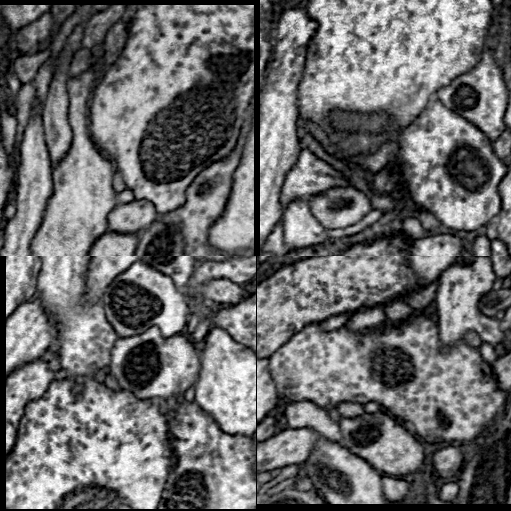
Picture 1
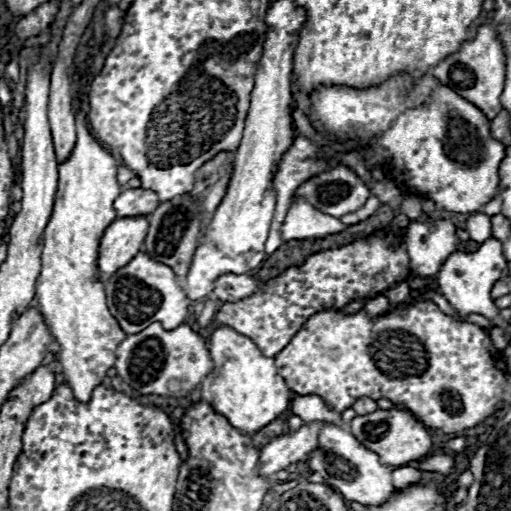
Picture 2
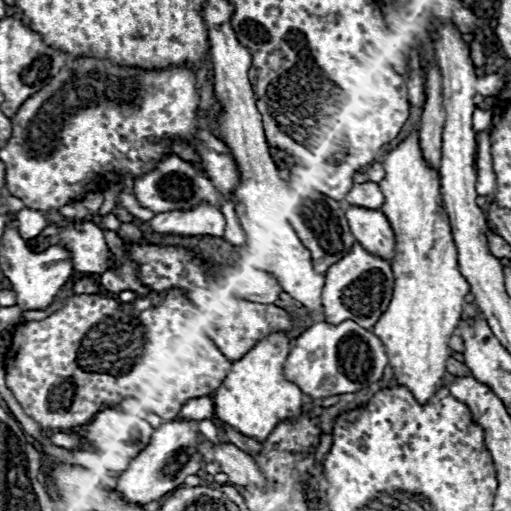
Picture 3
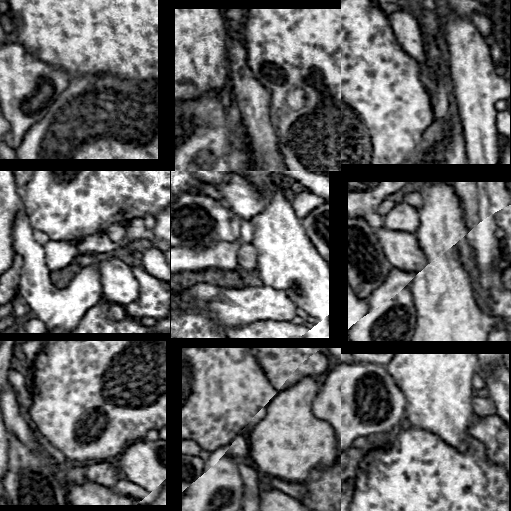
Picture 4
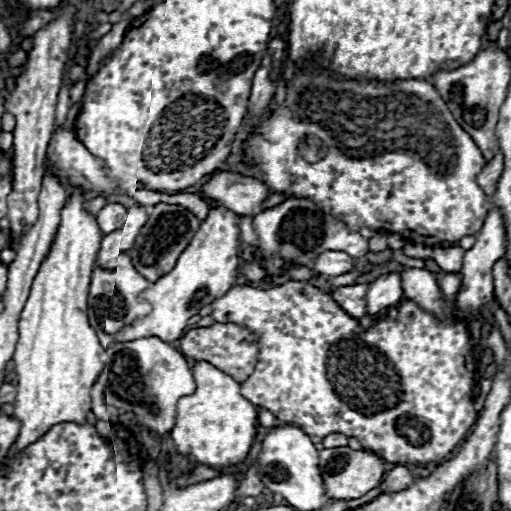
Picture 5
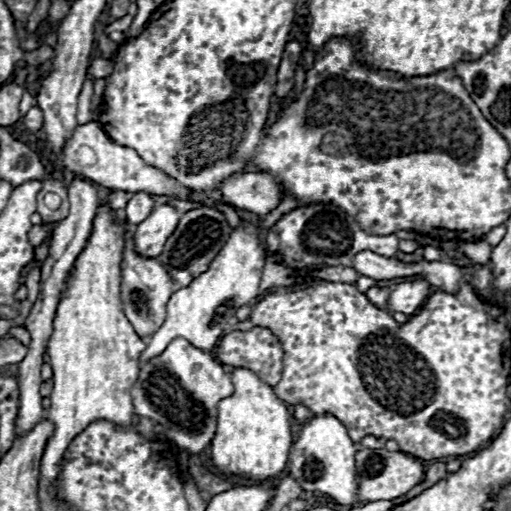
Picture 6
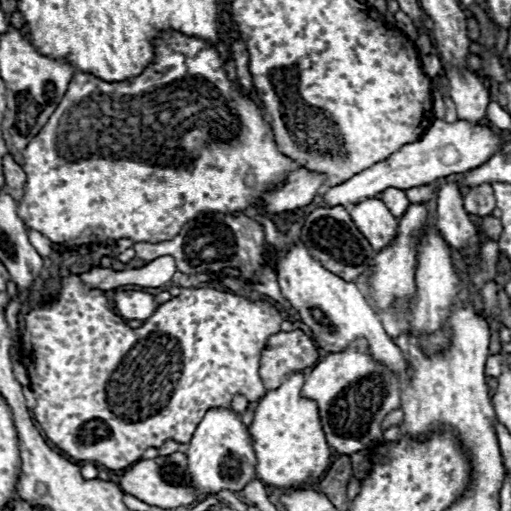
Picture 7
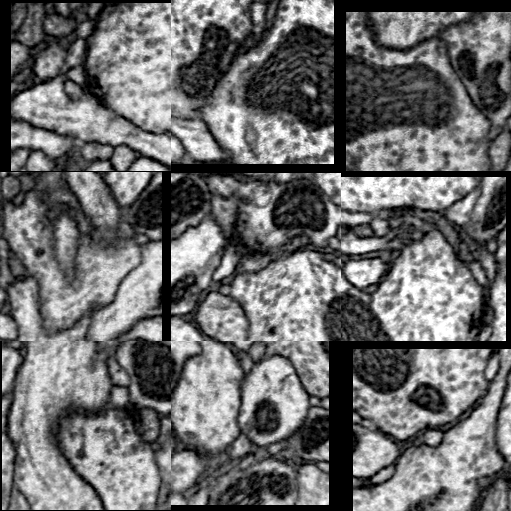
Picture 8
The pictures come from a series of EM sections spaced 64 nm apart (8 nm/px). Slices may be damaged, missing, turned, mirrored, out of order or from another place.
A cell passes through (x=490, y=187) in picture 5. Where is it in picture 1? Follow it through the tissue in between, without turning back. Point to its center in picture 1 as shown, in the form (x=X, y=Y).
(x=503, y=146)

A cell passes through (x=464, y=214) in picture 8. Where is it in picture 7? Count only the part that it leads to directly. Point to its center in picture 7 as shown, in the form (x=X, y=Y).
(x=45, y=247)

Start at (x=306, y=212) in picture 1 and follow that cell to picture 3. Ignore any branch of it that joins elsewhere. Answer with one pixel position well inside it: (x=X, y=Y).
(x=204, y=220)

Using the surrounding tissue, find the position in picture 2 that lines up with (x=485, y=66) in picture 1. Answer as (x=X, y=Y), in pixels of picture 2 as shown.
(x=479, y=46)

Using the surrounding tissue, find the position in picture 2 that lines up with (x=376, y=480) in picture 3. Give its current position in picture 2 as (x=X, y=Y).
(x=130, y=483)

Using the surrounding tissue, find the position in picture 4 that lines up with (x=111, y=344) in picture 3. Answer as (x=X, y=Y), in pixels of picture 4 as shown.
(x=136, y=374)

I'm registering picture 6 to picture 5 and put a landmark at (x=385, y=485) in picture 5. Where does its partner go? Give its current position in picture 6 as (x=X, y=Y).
(x=425, y=482)

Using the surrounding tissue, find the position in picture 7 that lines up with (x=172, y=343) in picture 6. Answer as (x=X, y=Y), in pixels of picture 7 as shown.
(x=365, y=342)

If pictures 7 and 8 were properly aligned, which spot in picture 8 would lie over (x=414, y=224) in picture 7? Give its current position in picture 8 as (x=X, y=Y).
(x=84, y=187)

